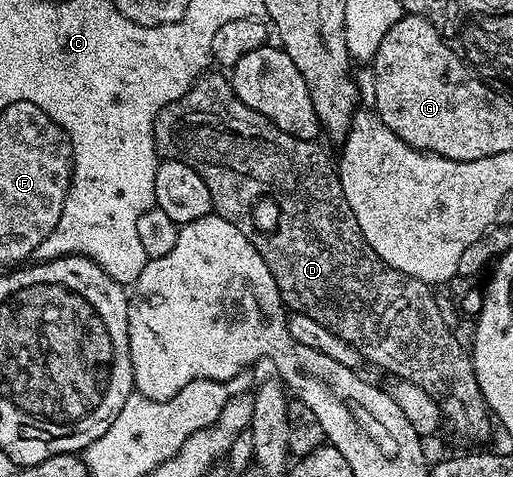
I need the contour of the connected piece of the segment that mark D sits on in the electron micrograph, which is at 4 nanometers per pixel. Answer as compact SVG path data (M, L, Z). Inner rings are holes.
M205 73L200 76L199 79L196 80L195 83L192 84L192 87L188 92L182 96L180 99L174 101L173 103L170 103L166 105L165 107L161 108L161 110L156 115L155 122L152 123L152 140L156 142L156 153L157 156L161 160L166 159L173 159L174 161L182 161L186 165L190 165L194 168L194 170L201 175L204 180L206 181L206 185L210 189L210 193L212 194L212 206L215 208L217 212L220 213L227 213L229 216L237 217L236 215L240 215L249 210L251 208L252 204L256 202L257 199L261 198L261 196L265 195L268 197L271 197L276 200L276 204L278 205L278 209L280 210L280 216L278 217L278 225L276 228L274 228L271 233L270 237L267 234L261 233L256 230L255 227L252 226L251 222L244 221L239 224L240 232L246 236L248 240L251 241L251 243L256 246L258 249L258 253L262 253L262 261L266 261L266 265L270 269L270 273L274 277L274 281L276 282L276 288L280 291L280 298L285 306L285 308L291 309L292 311L297 311L298 313L306 313L306 317L314 317L314 321L318 321L318 325L326 325L326 329L330 329L330 333L334 333L338 337L342 337L342 341L346 341L358 354L360 354L361 360L367 361L368 359L370 362L373 363L376 367L381 367L384 371L389 371L390 375L392 377L395 377L397 379L402 380L408 380L412 382L414 385L418 385L421 387L421 389L425 390L426 393L433 396L435 400L439 402L440 406L440 414L442 416L443 422L445 424L452 426L454 430L457 431L458 434L461 435L464 439L484 439L487 437L488 434L491 433L492 427L494 428L494 419L493 416L490 414L488 410L488 404L484 401L484 394L480 392L480 386L478 385L478 381L476 380L476 374L474 373L474 365L472 364L472 357L469 351L469 348L467 346L464 347L462 344L460 344L460 339L456 335L452 335L452 331L450 328L448 328L448 323L446 320L444 320L444 315L442 312L440 312L440 307L438 304L436 304L436 299L434 296L432 296L433 288L429 286L427 283L423 283L422 281L418 281L414 277L410 277L406 273L402 273L398 269L394 269L390 265L386 265L386 261L382 261L382 257L378 257L378 253L374 253L374 249L370 249L370 245L366 241L366 237L362 237L362 229L358 229L358 221L354 217L354 213L350 209L350 205L346 201L346 197L342 193L342 185L340 184L340 176L338 174L337 168L334 166L334 159L332 156L332 159L330 156L327 155L326 152L323 151L322 148L319 147L319 142L310 140L310 139L295 139L294 136L292 136L290 133L286 133L282 129L278 129L275 127L275 125L268 120L266 117L262 117L260 113L255 111L254 109L250 109L246 105L242 105L242 101L238 101L238 97L235 93L232 91L232 85L231 82L227 78L224 79L220 75L212 75L213 73Z

